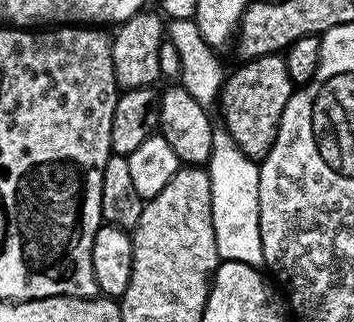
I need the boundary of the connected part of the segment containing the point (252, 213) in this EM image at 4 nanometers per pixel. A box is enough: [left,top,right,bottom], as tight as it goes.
[206,128,264,266]

